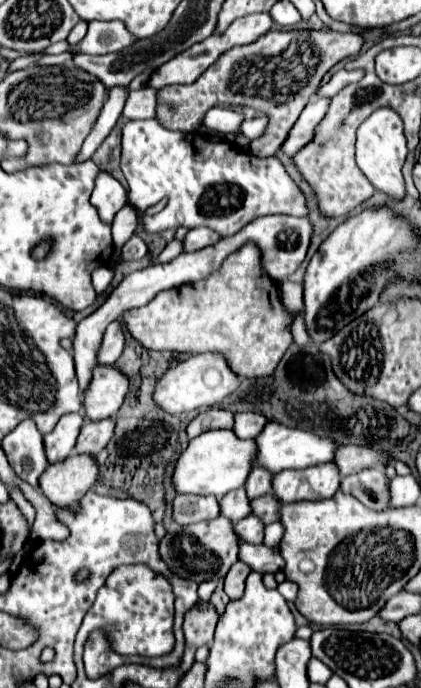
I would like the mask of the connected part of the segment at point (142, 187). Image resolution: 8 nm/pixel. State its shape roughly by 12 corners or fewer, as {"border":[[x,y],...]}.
{"border":[[128,121],[122,173],[150,233],[308,217],[278,157]]}

